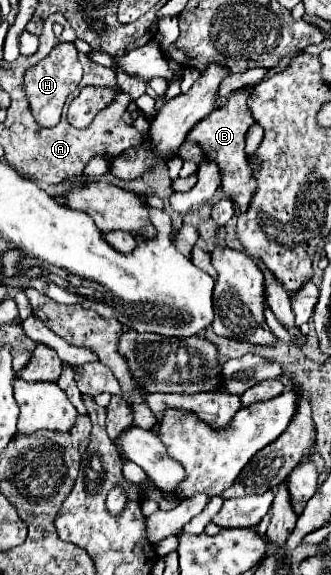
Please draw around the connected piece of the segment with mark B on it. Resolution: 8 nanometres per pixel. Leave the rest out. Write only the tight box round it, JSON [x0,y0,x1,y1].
[187,91,255,213]

